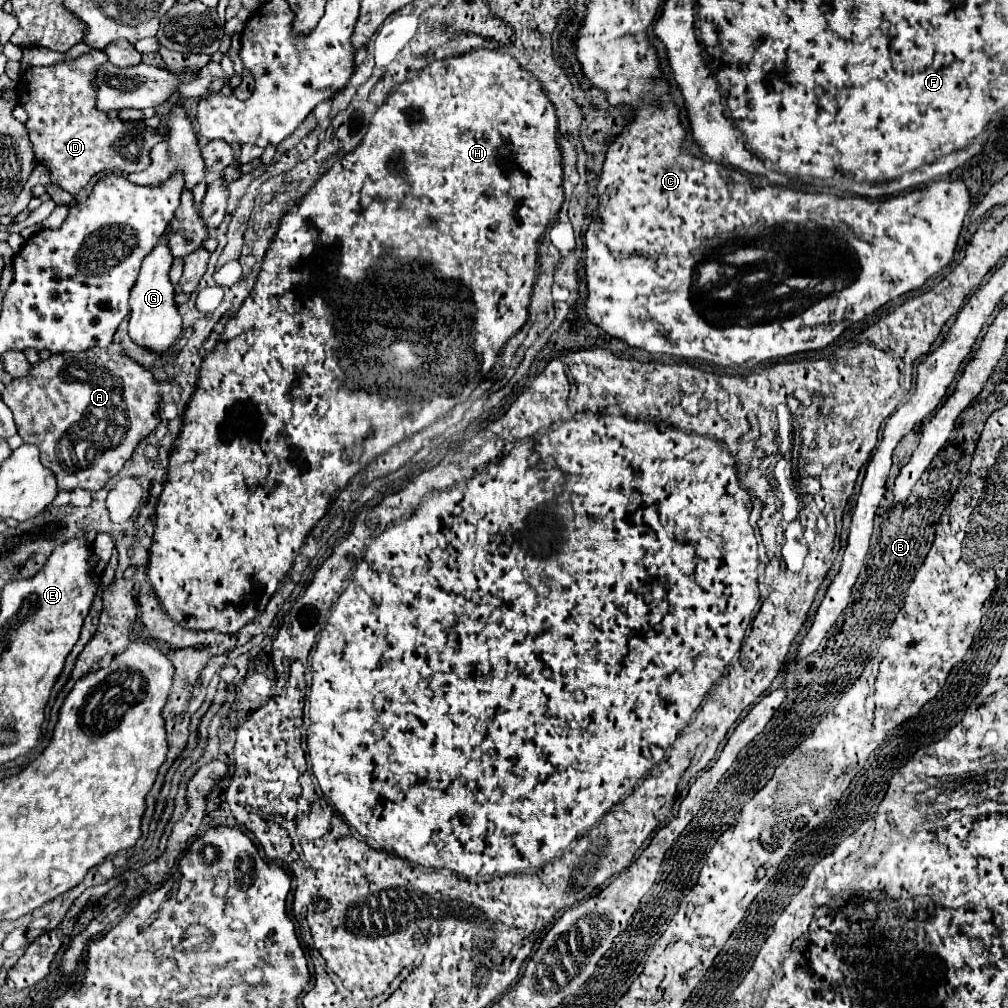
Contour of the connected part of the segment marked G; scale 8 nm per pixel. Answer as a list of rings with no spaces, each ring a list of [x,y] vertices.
[[[168,226],[158,244],[152,248],[152,252],[144,258],[140,276],[130,290],[130,338],[138,342],[140,346],[152,348],[156,352],[166,352],[174,340],[182,334],[182,316],[178,312],[178,306],[174,302],[174,286],[170,282],[170,266],[172,266],[172,252],[168,246],[168,232],[172,228]]]

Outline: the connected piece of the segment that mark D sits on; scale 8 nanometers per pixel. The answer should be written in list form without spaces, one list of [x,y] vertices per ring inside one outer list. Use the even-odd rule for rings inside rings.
[[[92,52],[72,62],[58,62],[48,68],[30,68],[26,78],[16,88],[20,106],[28,112],[26,130],[34,146],[34,154],[40,164],[50,170],[52,184],[76,196],[92,176],[102,170],[140,172],[148,166],[148,152],[164,136],[144,124],[124,124],[118,118],[110,120],[94,106],[92,72],[104,64],[108,56],[104,52]],[[130,136],[130,144],[126,142]]]

